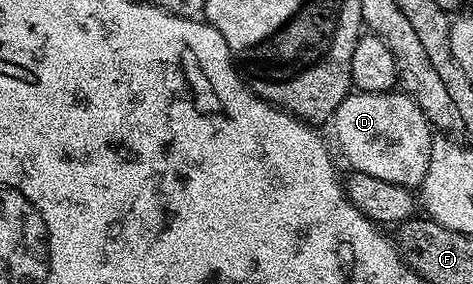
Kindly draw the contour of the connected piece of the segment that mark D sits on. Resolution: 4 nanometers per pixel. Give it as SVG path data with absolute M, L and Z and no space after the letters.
M396 89L385 93L349 93L333 116L335 139L343 146L351 171L369 173L381 181L418 188L429 169L433 128L417 101Z

